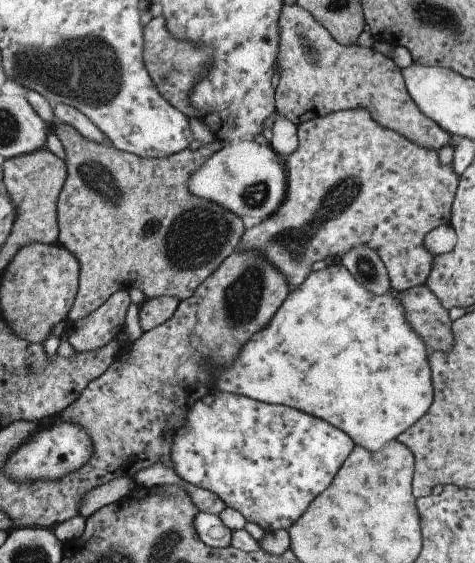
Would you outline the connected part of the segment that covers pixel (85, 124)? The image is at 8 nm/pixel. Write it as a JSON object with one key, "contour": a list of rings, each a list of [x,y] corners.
{"contour":[[[59,103],[53,107],[54,115],[62,124],[69,125],[78,131],[81,136],[84,136],[90,141],[97,144],[105,144],[106,146],[113,146],[113,143],[107,139],[106,135],[88,119],[81,111],[75,107]]]}

